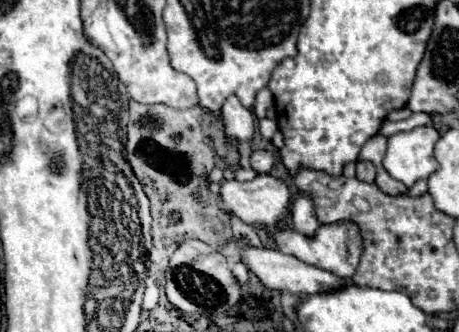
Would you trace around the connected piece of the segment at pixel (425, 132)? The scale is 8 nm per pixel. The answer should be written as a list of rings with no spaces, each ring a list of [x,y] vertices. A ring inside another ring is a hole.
[[[421,126],[389,136],[383,158],[385,170],[407,188],[411,188],[421,178],[429,178],[429,174],[439,168],[433,156],[437,140],[439,132],[433,126]]]

